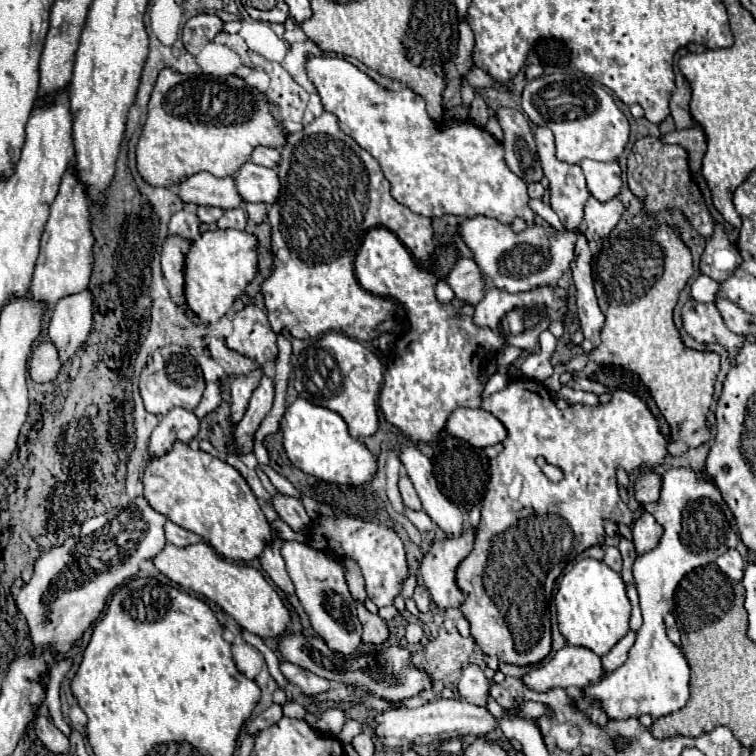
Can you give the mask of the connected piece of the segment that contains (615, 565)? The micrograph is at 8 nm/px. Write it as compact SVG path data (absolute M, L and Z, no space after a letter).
M604 547L604 563L610 569L614 569L616 573L620 573L620 569L622 569L622 557L620 557L618 547Z

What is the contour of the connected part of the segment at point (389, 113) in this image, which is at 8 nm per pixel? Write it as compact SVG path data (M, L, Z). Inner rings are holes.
M312 57L306 63L306 71L322 97L324 109L338 117L340 129L380 163L382 173L390 183L390 193L398 203L424 217L486 215L500 223L512 223L516 217L522 217L528 225L534 225L526 183L510 171L504 161L504 147L486 129L470 125L468 121L436 123L428 117L426 103L420 95L410 89L398 89L396 93L386 91L342 57Z

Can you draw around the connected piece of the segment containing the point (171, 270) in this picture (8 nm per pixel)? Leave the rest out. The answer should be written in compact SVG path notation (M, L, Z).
M168 235L162 247L162 273L164 281L170 289L172 301L180 307L184 307L184 277L182 277L182 267L184 267L184 255L188 253L188 241L182 239L180 235Z

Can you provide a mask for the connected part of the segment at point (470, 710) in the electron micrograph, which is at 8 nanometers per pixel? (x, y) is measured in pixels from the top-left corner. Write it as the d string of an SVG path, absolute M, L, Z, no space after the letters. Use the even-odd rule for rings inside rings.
M438 699L436 703L424 703L420 707L396 707L376 715L378 727L376 737L386 747L402 747L402 745L432 745L448 739L464 737L464 735L486 735L496 727L494 717L484 707L470 705L462 699Z

